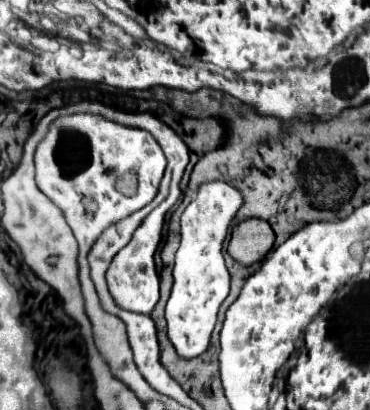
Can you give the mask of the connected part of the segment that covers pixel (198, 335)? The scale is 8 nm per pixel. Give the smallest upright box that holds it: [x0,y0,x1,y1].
[166,181,244,359]

